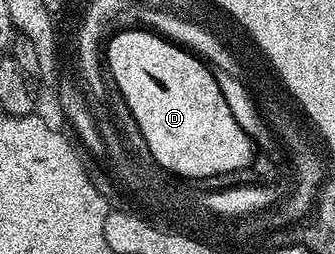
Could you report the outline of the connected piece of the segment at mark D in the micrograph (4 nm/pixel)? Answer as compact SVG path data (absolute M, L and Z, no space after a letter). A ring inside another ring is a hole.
M152 31L115 34L107 42L107 73L113 76L121 92L120 100L130 109L156 164L181 179L204 179L238 171L250 165L255 156L255 146L245 141L245 131L236 123L235 115L231 115L219 83L209 81L209 73L201 69L201 60Z

